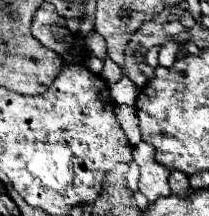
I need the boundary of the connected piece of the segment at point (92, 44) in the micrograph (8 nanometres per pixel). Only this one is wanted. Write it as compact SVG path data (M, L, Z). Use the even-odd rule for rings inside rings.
M90 31L86 39L88 39L88 47L90 47L92 55L96 55L96 57L100 57L100 59L106 59L106 57L108 57L106 41L104 41L104 37L102 37L100 33L96 33L96 31Z

